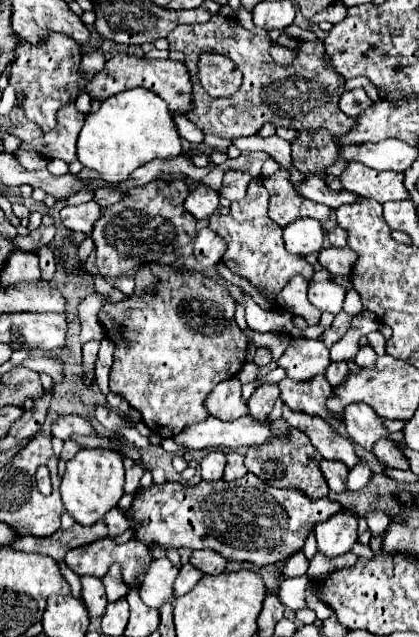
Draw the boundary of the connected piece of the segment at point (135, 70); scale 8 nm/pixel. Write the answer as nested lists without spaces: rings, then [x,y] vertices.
[[[114,55],[114,59],[106,61],[104,69],[90,81],[88,89],[84,89],[88,95],[96,97],[96,99],[106,99],[112,97],[116,93],[122,93],[126,89],[134,89],[134,87],[144,87],[154,91],[156,95],[160,95],[168,109],[170,115],[188,115],[192,111],[192,83],[190,83],[190,75],[184,63],[180,61],[172,61],[172,59],[138,59],[138,57],[130,57],[130,55]]]

